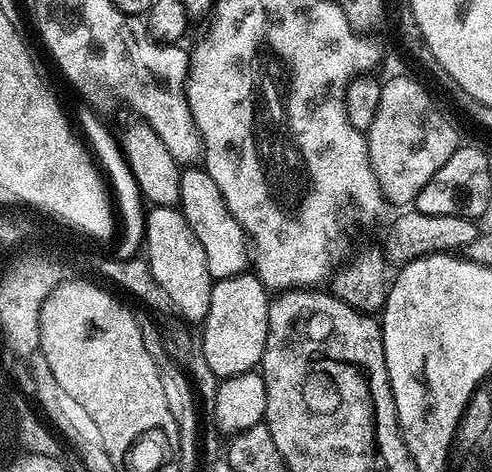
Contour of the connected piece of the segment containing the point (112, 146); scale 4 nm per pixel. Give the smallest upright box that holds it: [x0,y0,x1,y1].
[78,109,145,262]

